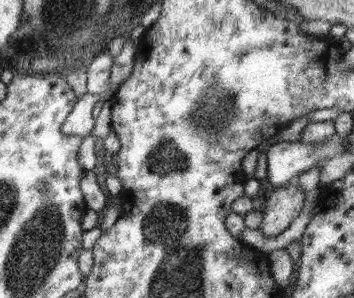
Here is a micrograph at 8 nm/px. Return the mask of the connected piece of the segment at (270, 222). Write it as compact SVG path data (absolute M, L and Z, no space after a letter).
M297 181L278 187L268 199L258 229L265 236L285 233L306 206L306 191Z

